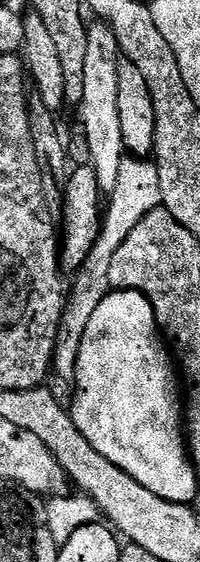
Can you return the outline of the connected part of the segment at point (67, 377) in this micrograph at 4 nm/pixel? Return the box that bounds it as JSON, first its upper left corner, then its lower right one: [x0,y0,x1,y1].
[53,157,163,382]

